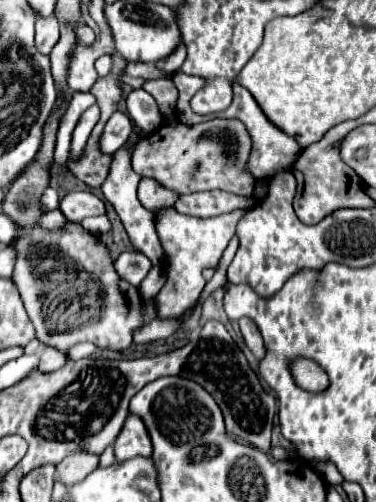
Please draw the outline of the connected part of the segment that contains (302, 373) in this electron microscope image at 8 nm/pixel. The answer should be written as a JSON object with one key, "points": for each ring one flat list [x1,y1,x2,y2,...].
{"points":[[294,358,290,362,290,370,292,370,292,378,296,382,296,386,300,386,302,390,308,390,308,392,324,392,328,390,330,382,328,382,328,374,312,360,308,358]]}

